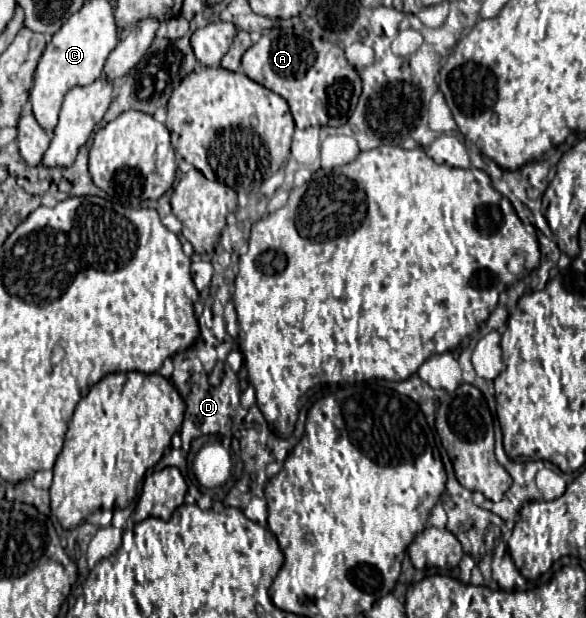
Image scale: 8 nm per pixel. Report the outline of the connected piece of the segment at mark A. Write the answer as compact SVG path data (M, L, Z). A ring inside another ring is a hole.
M281 26L271 28L269 34L261 36L261 40L243 54L241 72L247 74L257 84L261 84L261 86L273 90L275 94L279 94L281 98L285 98L291 108L297 128L325 126L325 124L333 126L333 128L343 126L349 120L349 116L353 114L357 100L361 96L361 90L363 90L363 80L361 80L359 72L347 62L341 46L323 42L323 40L313 40L311 36L299 36L293 32L293 28L281 28Z

